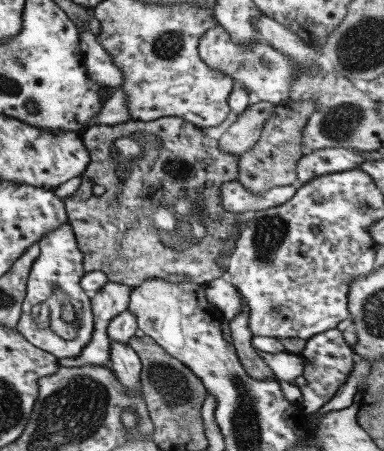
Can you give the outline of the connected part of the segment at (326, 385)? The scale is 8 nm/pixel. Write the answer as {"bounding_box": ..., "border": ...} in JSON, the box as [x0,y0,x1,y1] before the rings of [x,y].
{"bounding_box":[299,328,357,416],"border":[[[331,328],[309,338],[300,356],[305,366],[303,376],[308,382],[299,387],[303,400],[301,410],[310,416],[310,414],[321,410],[326,403],[334,398],[338,389],[349,378],[357,357],[353,348],[344,340],[343,331],[337,328]]]}

